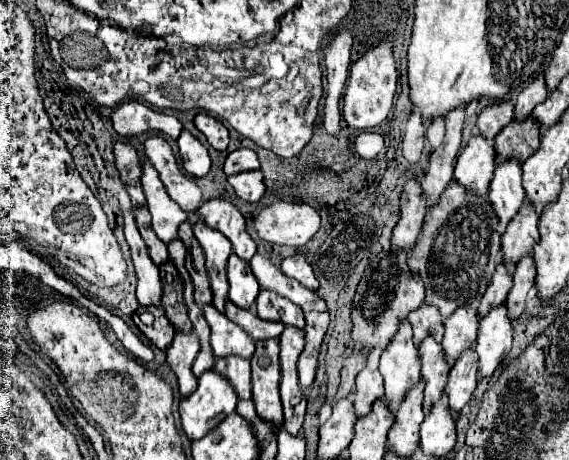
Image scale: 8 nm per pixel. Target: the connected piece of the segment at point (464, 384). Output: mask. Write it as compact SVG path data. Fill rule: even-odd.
M465 349L465 353L457 357L449 373L449 383L445 387L453 413L461 411L469 403L475 387L477 387L477 353L475 349Z

